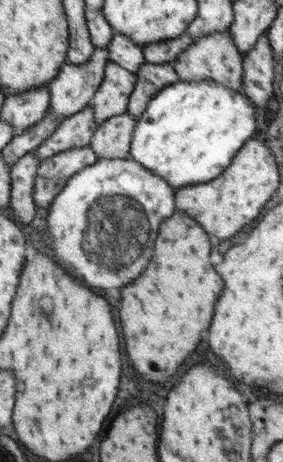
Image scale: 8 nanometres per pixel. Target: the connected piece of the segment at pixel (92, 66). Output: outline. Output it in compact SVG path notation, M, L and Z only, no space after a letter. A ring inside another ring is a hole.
M107 47L94 48L92 56L84 64L64 63L58 74L48 84L49 110L58 122L80 112L90 105L91 98L100 88L105 66L109 60Z

